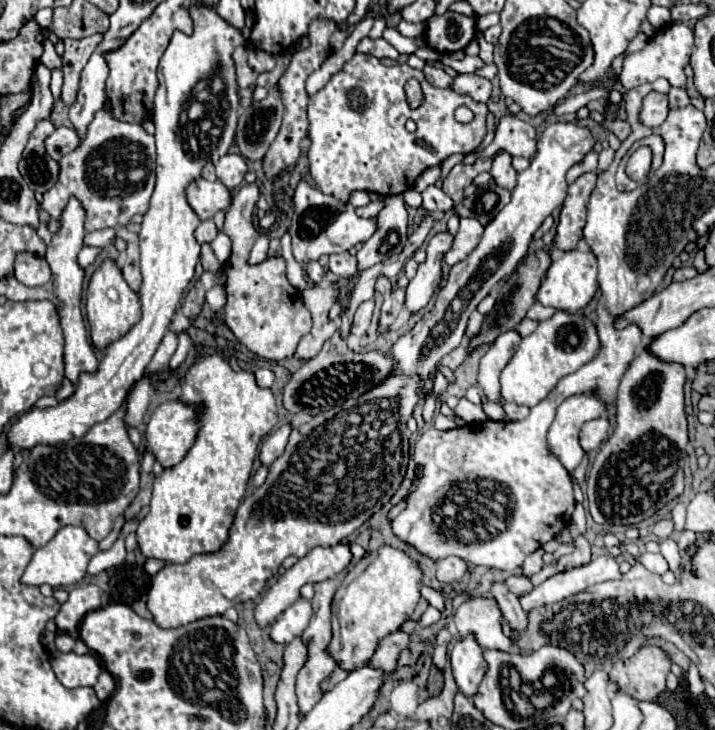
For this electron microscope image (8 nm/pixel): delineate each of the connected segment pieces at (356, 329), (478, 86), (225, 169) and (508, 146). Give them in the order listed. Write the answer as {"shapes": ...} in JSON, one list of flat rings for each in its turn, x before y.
{"shapes":[[[368,300,368,302,364,302,364,304,358,306,358,310,354,314,354,324,352,324,352,332,356,336,362,336,368,330,372,312,374,312,374,300]],[[472,74,456,76,452,88,454,88,454,92,468,94,472,100,478,100,478,102,488,102,490,92,492,92,492,84,488,80,484,80,480,76,472,76]],[[226,154,216,162,216,176,230,190,242,184,246,172,248,172,248,164,242,154]],[[508,114,496,124,496,134,492,144,482,152,482,156,494,156,496,152,508,152,510,156,532,158,536,154,536,132,528,122]]]}

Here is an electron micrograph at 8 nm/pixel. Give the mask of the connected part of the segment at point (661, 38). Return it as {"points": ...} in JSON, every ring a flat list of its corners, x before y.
{"points":[[670,24,668,28,662,28,658,30,650,40,648,44,626,56,624,58,624,68,622,68,622,74,620,74,620,84,626,88,626,90,632,90,644,82,654,82,656,78,666,78,670,80,672,86,676,88,684,88,686,86,686,76,684,76,684,66,690,62,690,52,692,52,692,42,694,42,694,32,686,26,686,24]]}

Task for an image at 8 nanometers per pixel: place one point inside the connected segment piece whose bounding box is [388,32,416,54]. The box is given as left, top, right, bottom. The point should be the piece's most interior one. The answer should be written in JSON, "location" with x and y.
{"location":[404,45]}

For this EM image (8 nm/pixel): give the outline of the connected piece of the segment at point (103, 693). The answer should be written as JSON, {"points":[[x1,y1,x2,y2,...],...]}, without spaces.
{"points":[[102,670,102,676,98,676,98,684,94,686,98,698,100,698,102,702,108,700,110,694,114,692,114,688,116,688,116,680,114,680,114,676,110,676,110,672]]}

